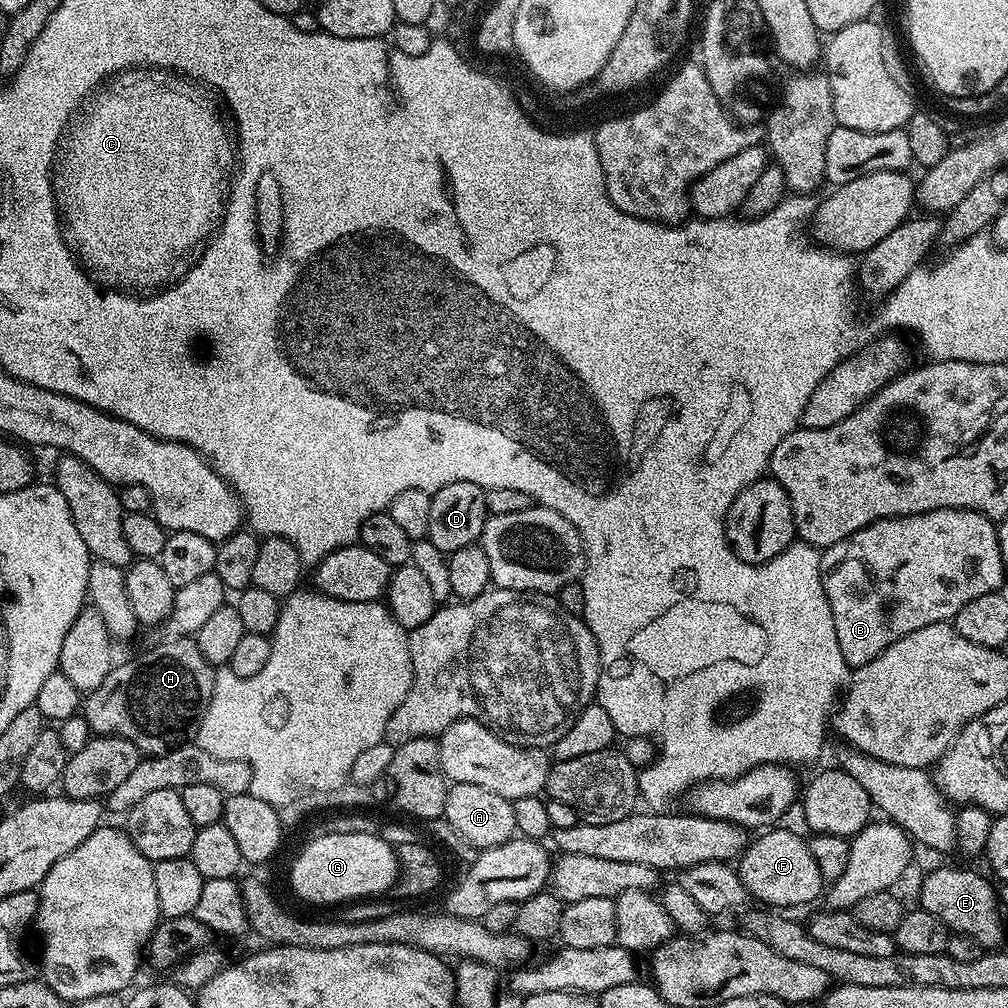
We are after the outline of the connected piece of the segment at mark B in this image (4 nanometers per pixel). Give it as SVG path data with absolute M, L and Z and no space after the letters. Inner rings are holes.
M939 508L913 516L875 520L842 542L823 549L820 558L822 586L834 614L838 646L842 646L842 658L846 658L852 670L866 666L882 650L906 638L906 634L922 630L922 626L951 621L966 602L1001 591L1005 587L1004 572L997 525L989 516L969 508Z

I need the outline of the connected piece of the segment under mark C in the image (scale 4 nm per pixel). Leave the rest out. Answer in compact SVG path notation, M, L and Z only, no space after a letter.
M155 66L129 68L128 71L118 72L111 77L87 101L88 112L81 111L78 119L71 125L66 136L66 143L62 148L62 155L54 168L52 189L56 192L56 207L60 213L64 239L67 240L76 259L80 261L80 267L100 287L129 294L155 294L175 284L176 281L183 280L184 275L199 259L203 246L219 227L224 216L230 185L234 179L234 169L238 164L238 148L234 143L233 133L232 136L228 133L228 128L224 125L215 102L207 94L209 95L199 83L169 72L166 68Z

